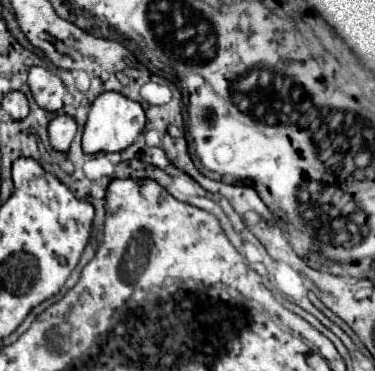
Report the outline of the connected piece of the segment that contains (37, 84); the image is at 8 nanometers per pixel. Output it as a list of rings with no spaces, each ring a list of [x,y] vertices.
[[[31,67],[27,85],[35,103],[45,111],[59,111],[63,107],[65,85],[63,81],[45,67]]]

